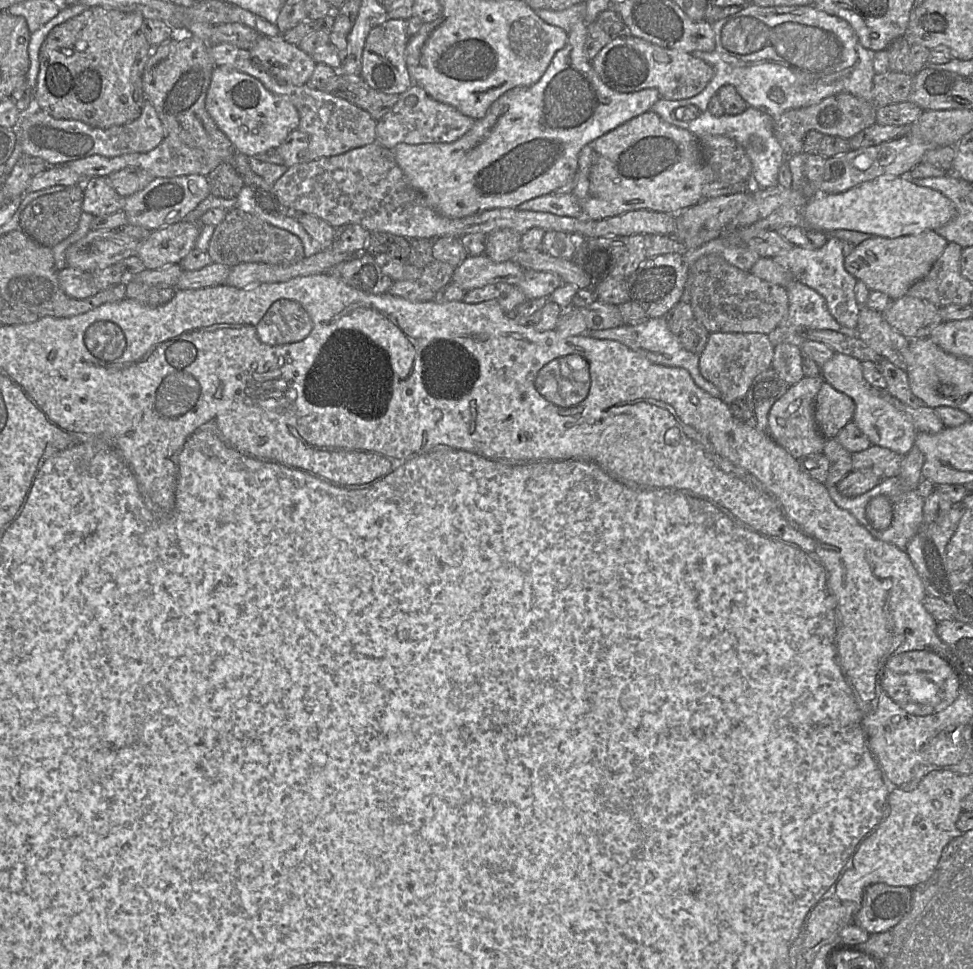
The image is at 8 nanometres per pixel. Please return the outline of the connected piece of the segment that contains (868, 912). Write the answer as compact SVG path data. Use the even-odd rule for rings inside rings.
M877 883L866 888L854 922L869 934L891 929L907 914L912 902L912 889Z

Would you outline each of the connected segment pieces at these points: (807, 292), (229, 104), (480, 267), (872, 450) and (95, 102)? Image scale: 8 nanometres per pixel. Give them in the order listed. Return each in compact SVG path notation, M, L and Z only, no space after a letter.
M794 279L785 287L789 310L778 327L767 336L773 346L779 343L800 345L806 339L804 331L833 330L850 337L858 337L857 328L840 325L828 311L826 301L818 292Z
M229 66L214 68L205 107L236 150L248 157L276 149L300 122L299 112L289 99L270 92L257 78Z
M485 255L469 256L455 268L451 282L464 291L483 287L487 284L504 282L516 285L526 269L514 261L495 262Z
M871 445L864 451L852 453L852 469L871 469L882 479L899 475L904 456L890 449Z
M95 6L55 26L40 48L40 69L33 92L35 105L54 118L79 120L102 129L139 118L145 101L143 73L153 51L142 30L144 19L141 13Z

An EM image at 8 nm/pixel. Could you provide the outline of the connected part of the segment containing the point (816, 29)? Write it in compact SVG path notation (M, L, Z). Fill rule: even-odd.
M749 3L743 10L711 25L715 34L714 51L694 51L692 53L696 58L713 67L714 76L710 82L703 91L691 98L682 100L661 98L651 107L650 111L655 112L665 122L688 130L697 138L705 135L718 135L734 139L745 149L751 160L751 183L754 187L765 189L777 186L779 169L787 160L787 155L774 136L774 118L788 110L808 107L839 93L849 93L866 101L873 101L873 78L876 75L873 67L875 51L861 45L848 22L827 14L814 5L761 7ZM725 85L734 86L747 103L748 107L743 113L723 114L716 117L708 111L710 99ZM689 105L697 106L700 114L690 121L676 120L675 111Z

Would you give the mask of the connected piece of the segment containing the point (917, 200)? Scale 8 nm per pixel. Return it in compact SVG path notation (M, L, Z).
M904 175L881 176L841 193L814 195L803 207L804 224L813 229L823 232L853 230L885 238L935 231L955 214L955 206L942 193L918 186Z

